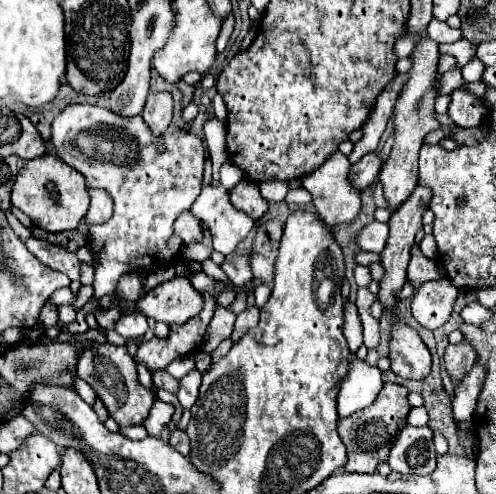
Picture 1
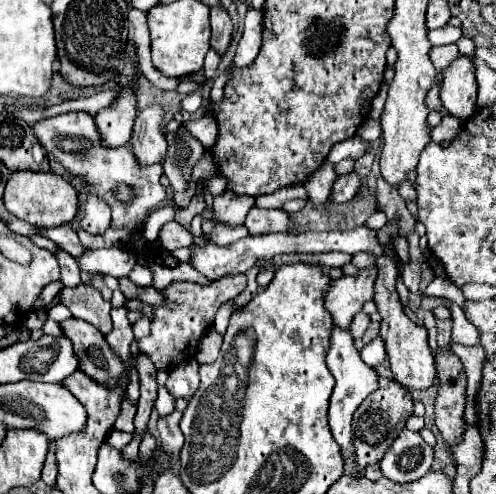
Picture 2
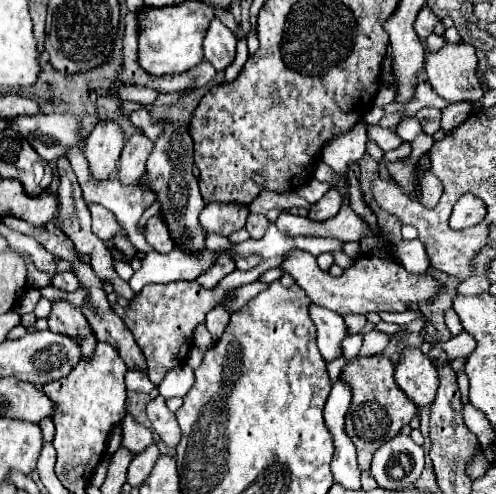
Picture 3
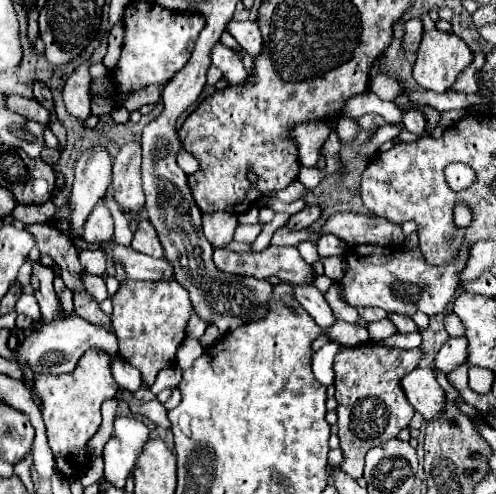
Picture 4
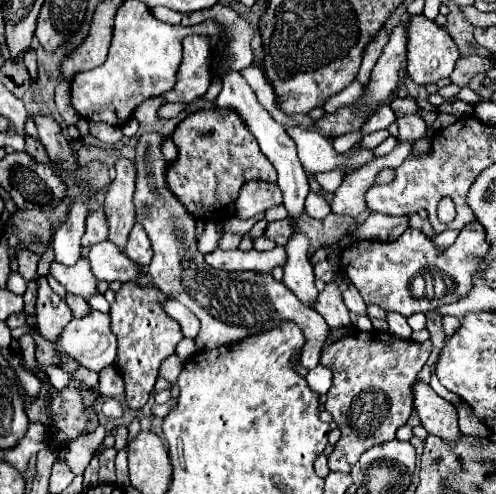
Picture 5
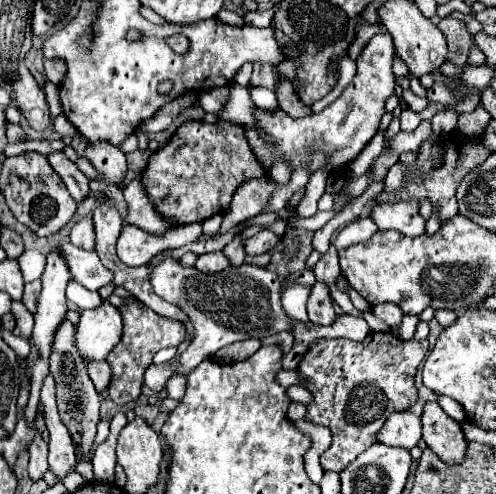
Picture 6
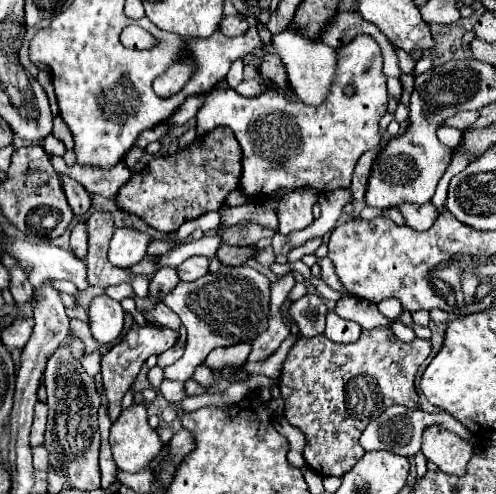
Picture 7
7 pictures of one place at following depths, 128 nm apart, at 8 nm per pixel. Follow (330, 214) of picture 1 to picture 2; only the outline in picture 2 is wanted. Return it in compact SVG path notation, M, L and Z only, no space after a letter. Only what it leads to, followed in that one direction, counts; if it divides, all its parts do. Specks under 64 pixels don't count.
M324 162L324 164L318 168L318 172L314 172L314 174L306 180L304 188L306 188L310 200L312 200L316 206L322 206L322 202L328 202L328 194L330 194L330 188L332 188L334 180L336 180L336 174L334 174L334 166L332 166L330 162Z

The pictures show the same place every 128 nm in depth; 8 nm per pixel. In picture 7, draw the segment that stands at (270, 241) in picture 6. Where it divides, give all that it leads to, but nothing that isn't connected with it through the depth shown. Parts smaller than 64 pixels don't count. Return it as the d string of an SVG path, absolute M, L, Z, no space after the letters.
M222 244L216 252L216 258L224 264L224 266L242 266L248 258L254 256L254 250L250 246L246 248L236 248L236 246L226 246Z

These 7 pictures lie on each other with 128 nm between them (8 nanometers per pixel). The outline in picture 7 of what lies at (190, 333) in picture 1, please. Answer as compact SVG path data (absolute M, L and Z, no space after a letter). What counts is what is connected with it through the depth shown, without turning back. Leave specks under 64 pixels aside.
M136 324L132 326L132 330L126 334L126 338L116 344L106 356L102 356L102 382L104 382L104 388L106 388L106 396L108 396L108 416L112 420L118 418L120 414L120 404L122 404L122 398L126 394L126 390L132 386L136 374L140 372L140 366L146 362L148 356L152 354L162 354L164 350L168 350L170 346L174 346L174 342L178 340L178 334L174 330L168 330L168 328L138 328Z

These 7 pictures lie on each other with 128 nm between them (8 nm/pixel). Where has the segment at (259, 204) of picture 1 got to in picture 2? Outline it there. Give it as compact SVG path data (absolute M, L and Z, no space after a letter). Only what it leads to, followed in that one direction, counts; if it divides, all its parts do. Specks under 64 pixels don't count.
M254 206L248 212L244 226L252 236L258 236L268 232L288 232L296 222L284 210L260 210Z

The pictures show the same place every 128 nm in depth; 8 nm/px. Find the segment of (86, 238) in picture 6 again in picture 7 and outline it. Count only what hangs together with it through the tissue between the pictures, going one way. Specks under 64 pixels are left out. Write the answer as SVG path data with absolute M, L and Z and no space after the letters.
M76 222L74 228L72 228L72 234L70 234L70 250L80 258L86 256L86 248L88 248L86 238L88 238L86 236L86 224L84 222Z

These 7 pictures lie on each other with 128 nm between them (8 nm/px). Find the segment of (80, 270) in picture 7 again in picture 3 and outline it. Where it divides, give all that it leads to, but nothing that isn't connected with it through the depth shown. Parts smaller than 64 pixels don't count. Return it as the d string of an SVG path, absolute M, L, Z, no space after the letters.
M172 250L168 254L148 252L142 258L140 270L135 271L129 280L130 287L136 293L140 292L146 284L156 282L176 282L176 280L196 280L202 272L206 272L214 260L222 252L202 252L198 256L186 254L182 250Z

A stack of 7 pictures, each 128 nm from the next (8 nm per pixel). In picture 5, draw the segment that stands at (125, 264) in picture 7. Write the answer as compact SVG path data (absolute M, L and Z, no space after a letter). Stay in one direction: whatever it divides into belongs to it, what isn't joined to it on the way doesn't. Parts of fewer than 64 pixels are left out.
M134 224L128 242L126 242L126 256L130 256L132 262L140 264L140 266L148 266L152 260L152 248L150 248L150 240L148 234L144 232L144 228L140 224Z

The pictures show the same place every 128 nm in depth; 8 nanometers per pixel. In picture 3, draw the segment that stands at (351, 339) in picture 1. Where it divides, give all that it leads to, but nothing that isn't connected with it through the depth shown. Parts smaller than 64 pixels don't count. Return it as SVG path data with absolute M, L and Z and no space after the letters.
M288 252L284 256L284 264L280 264L280 270L284 274L290 274L312 302L322 304L324 308L338 312L342 316L416 310L422 304L432 302L442 290L442 284L432 274L408 272L394 258L380 258L376 254L360 254L354 260L354 264L348 270L344 270L344 274L338 278L332 278L328 272L320 270L316 258L308 252Z

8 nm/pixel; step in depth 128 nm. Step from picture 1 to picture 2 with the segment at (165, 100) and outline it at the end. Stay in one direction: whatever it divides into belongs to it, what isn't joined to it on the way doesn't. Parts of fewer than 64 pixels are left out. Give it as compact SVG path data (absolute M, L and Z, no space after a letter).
M150 106L136 116L130 148L138 164L144 164L144 166L156 164L166 154L166 138L160 128L162 114L164 112L160 106Z

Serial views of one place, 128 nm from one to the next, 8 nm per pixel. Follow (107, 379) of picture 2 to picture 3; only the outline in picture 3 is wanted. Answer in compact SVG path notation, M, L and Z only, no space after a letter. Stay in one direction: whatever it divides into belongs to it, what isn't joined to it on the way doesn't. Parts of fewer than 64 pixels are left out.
M54 300L52 302L52 312L48 316L48 328L52 332L68 334L72 338L78 336L80 344L82 344L82 358L90 358L90 354L96 346L94 332L88 326L82 312L76 306L72 306L68 300Z

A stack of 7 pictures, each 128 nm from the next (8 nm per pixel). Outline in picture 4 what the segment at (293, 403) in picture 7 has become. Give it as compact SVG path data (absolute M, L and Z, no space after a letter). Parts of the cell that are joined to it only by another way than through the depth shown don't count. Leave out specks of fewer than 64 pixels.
M378 344L342 346L334 360L336 372L336 414L338 414L338 436L340 450L344 452L342 470L352 478L362 478L364 456L370 448L396 438L414 416L414 408L408 404L400 380L414 368L418 368L424 352L422 348L402 350Z

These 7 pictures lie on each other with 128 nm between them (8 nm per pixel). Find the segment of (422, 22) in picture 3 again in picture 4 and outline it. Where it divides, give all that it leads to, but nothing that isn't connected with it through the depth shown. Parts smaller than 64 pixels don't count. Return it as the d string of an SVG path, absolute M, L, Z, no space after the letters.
M414 18L414 20L408 20L404 24L404 34L402 34L402 50L412 54L418 50L418 44L420 44L420 38L422 38L422 20L420 18Z

